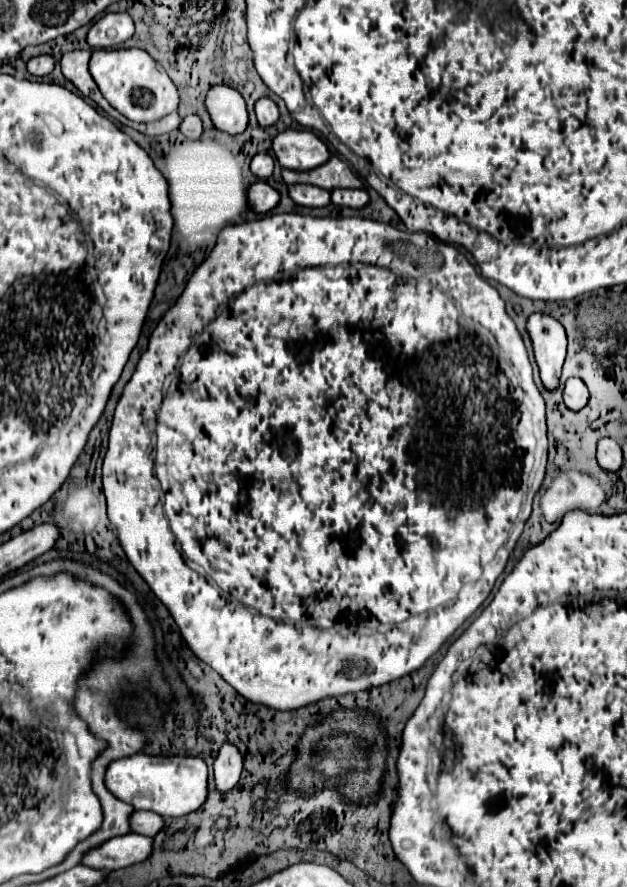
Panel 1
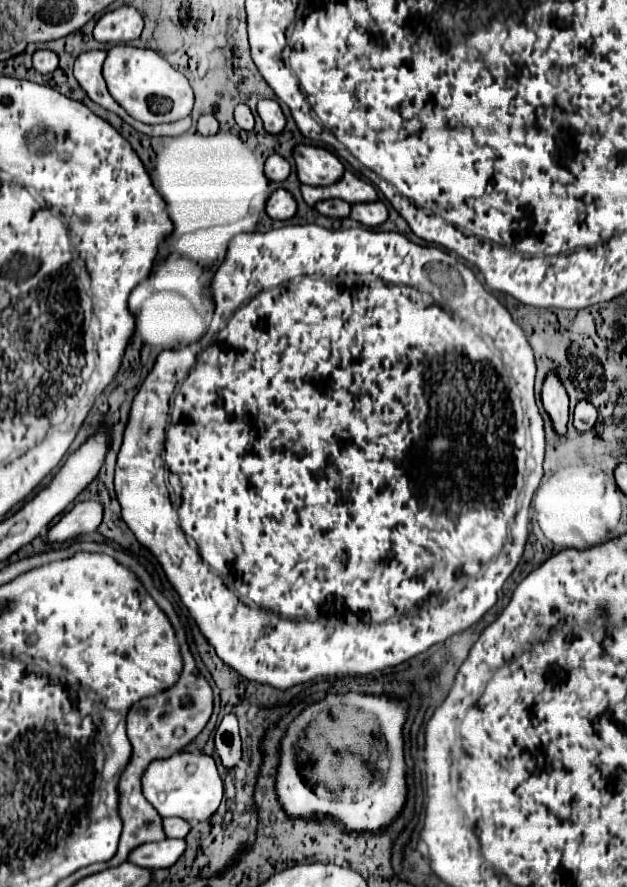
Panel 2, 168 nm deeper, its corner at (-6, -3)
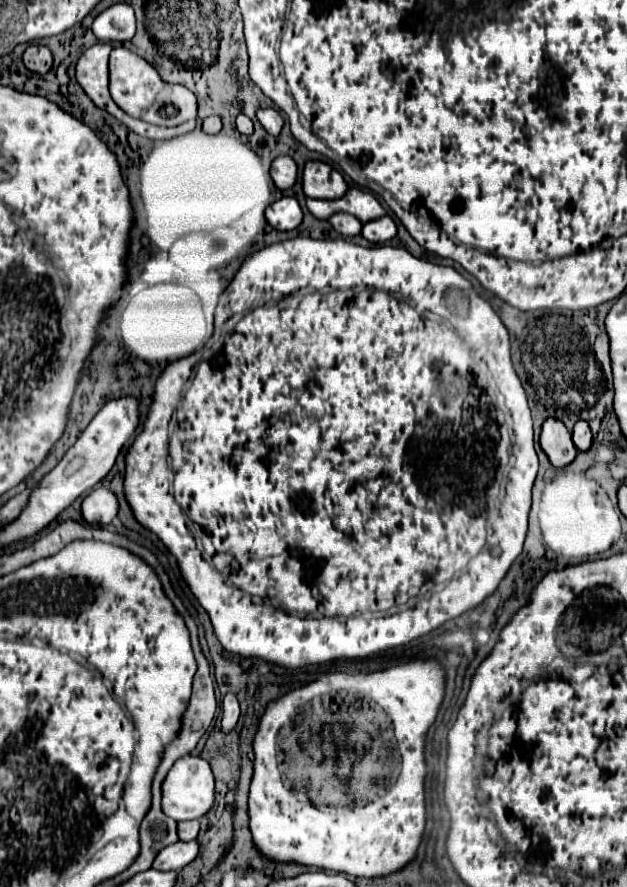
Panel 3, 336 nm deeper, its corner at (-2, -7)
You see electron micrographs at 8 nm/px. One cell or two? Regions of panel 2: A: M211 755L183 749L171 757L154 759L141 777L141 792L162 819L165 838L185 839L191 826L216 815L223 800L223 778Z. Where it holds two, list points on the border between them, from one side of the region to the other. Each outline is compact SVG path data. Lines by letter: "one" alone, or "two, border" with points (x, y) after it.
A: two, border (163, 818), (177, 816), (185, 819), (191, 825)

